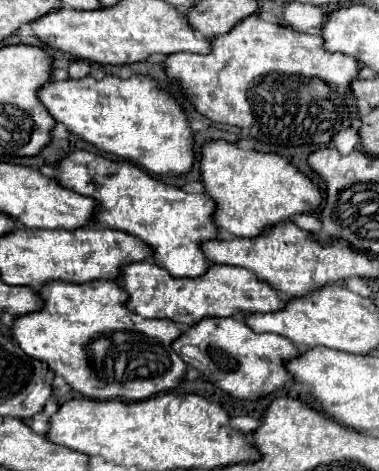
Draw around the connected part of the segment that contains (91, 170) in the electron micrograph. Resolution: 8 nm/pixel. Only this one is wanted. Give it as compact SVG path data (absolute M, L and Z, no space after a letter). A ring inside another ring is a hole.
M78 150L68 154L56 170L60 172L56 180L82 194L96 198L98 212L96 222L108 224L108 228L124 230L138 236L148 246L154 248L154 262L166 268L176 278L196 278L206 272L212 264L202 252L202 242L218 238L220 230L214 224L216 202L206 194L188 194L180 188L168 186L142 168L126 160L108 160L98 154Z

